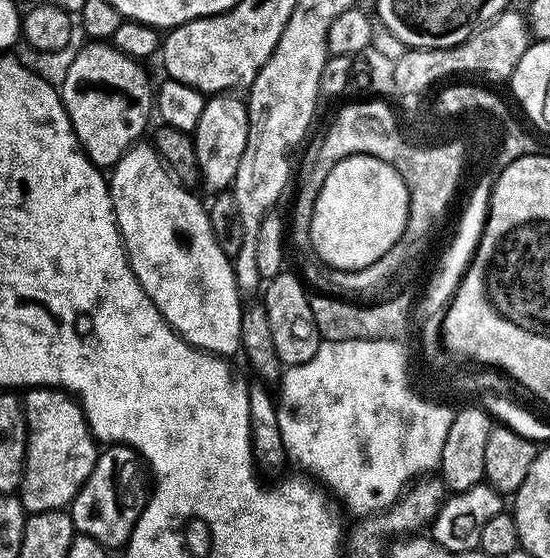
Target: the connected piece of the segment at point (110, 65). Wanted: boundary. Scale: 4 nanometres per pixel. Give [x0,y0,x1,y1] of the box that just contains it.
[59,41,154,168]

